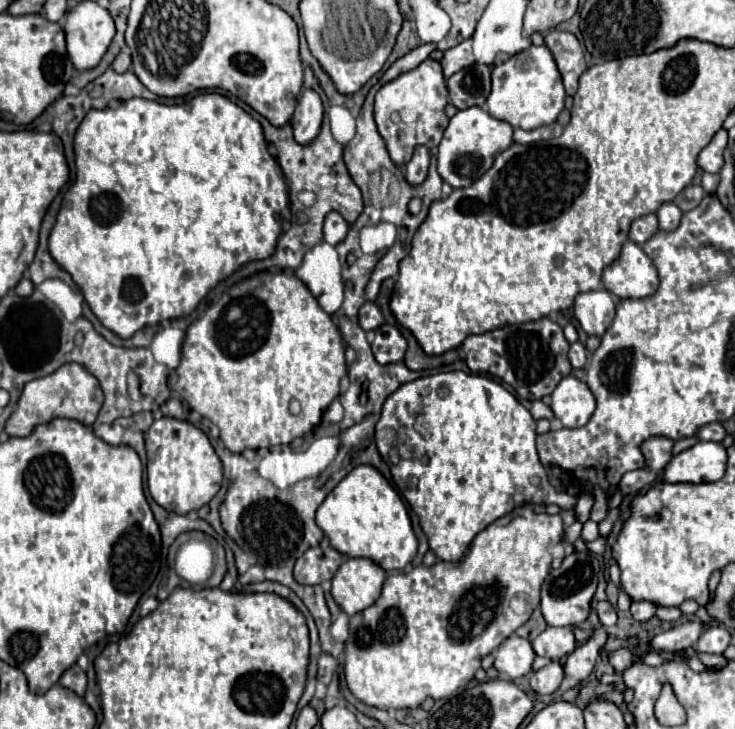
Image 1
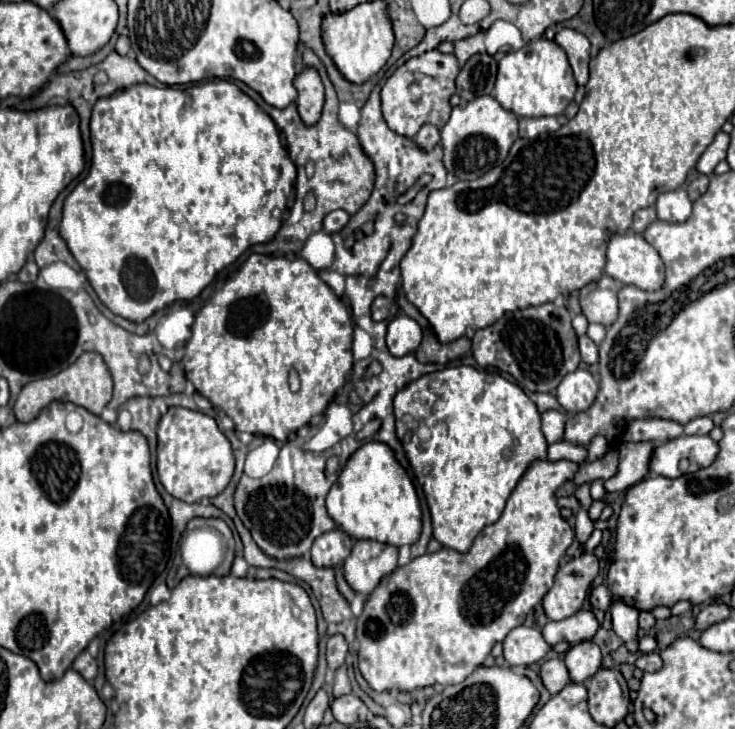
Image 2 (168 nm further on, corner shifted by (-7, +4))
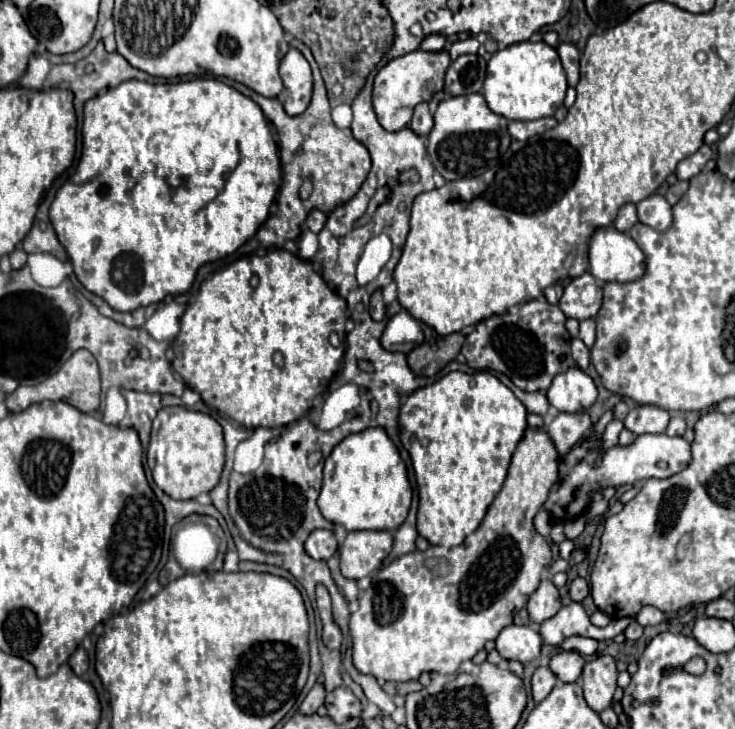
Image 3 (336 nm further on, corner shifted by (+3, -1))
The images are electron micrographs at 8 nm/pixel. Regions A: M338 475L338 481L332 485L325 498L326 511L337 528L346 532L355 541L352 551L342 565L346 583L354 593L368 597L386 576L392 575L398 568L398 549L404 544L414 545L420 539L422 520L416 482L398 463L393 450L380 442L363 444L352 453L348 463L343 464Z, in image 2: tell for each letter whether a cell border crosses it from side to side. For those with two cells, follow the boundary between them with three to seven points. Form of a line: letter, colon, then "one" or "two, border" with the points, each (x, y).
A: two, border (355, 541), (358, 539), (374, 539), (398, 548)

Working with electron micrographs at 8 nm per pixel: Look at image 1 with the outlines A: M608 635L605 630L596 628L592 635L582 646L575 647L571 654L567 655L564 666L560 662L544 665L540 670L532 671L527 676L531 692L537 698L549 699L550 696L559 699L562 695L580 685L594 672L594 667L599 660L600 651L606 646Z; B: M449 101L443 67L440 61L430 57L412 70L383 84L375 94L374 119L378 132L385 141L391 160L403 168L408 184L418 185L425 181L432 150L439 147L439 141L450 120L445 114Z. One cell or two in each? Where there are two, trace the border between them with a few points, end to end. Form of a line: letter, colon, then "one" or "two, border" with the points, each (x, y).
A: two, border (564, 666), (562, 680), (553, 696)
B: two, border (431, 150), (424, 144), (418, 144), (413, 149), (410, 158), (403, 168)

